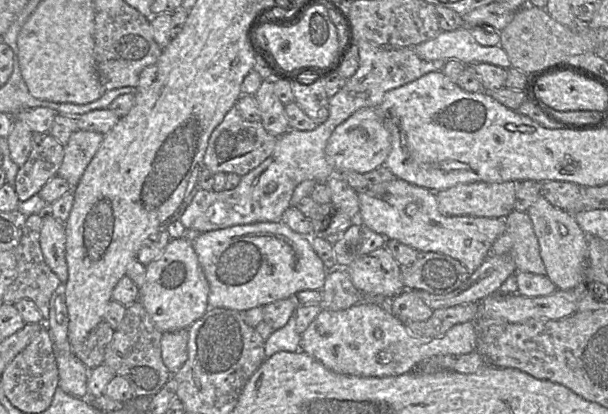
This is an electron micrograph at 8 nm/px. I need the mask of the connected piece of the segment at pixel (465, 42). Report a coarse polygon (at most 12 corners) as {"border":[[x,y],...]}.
{"border":[[466,25],[413,47],[426,61],[456,59],[508,69],[499,45],[482,46]]}

